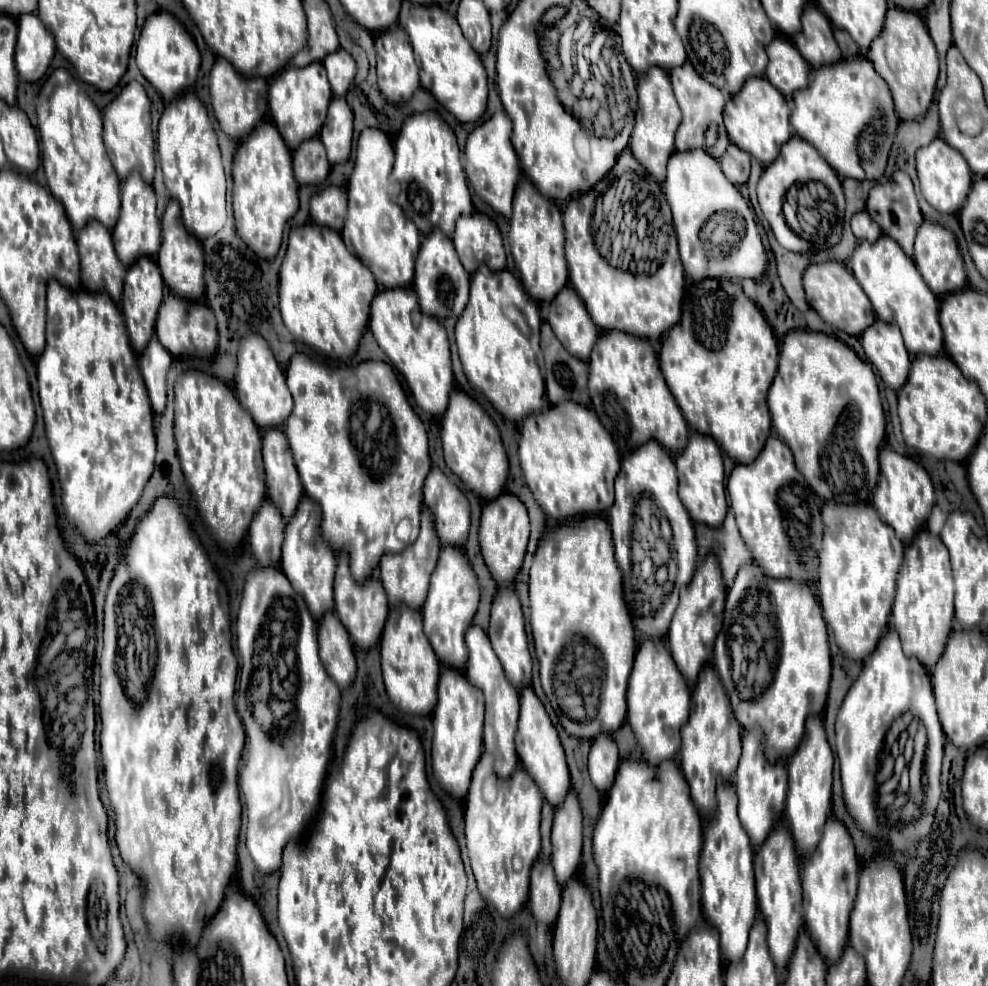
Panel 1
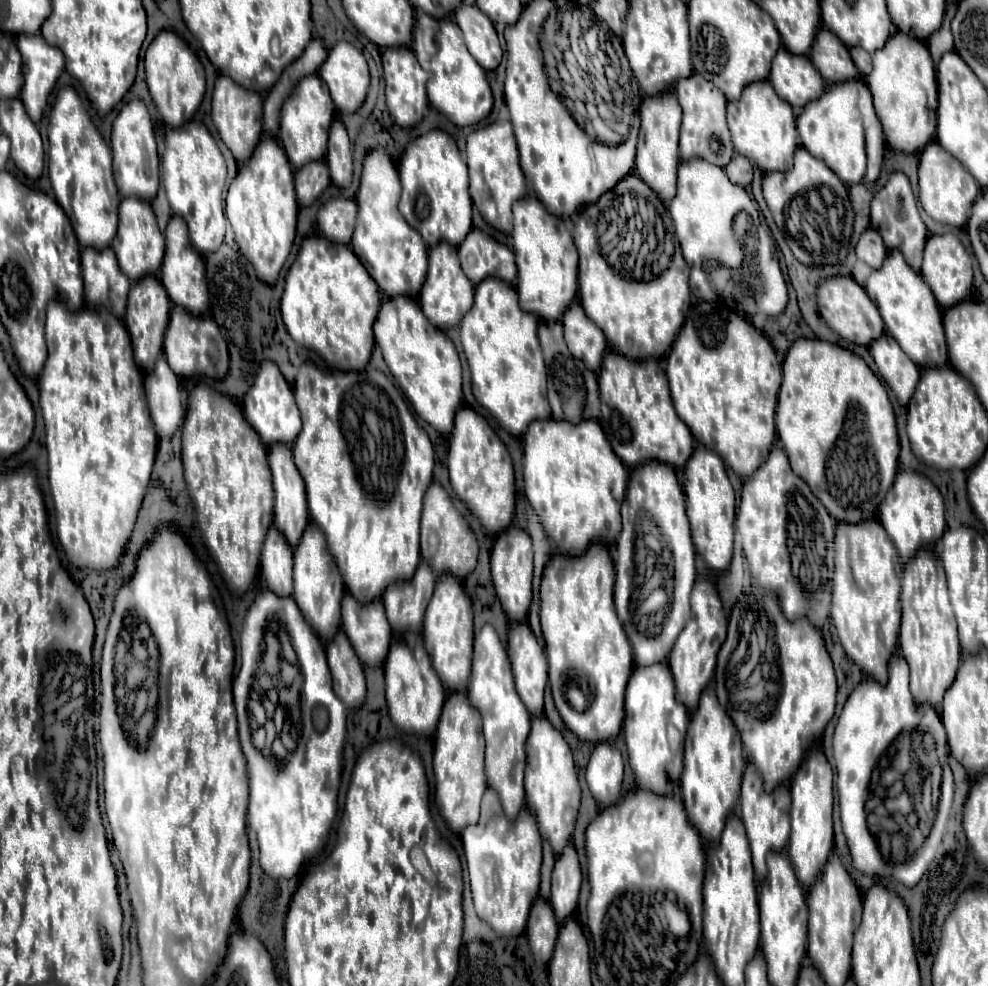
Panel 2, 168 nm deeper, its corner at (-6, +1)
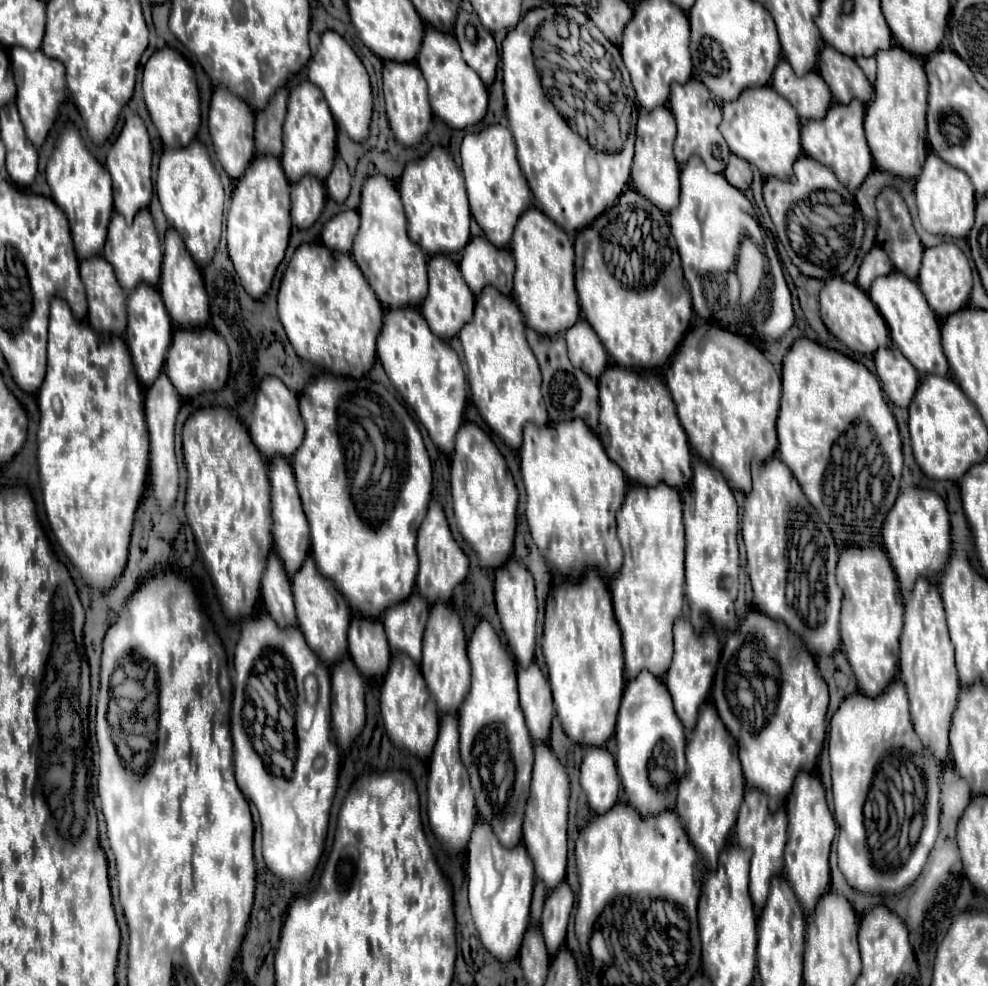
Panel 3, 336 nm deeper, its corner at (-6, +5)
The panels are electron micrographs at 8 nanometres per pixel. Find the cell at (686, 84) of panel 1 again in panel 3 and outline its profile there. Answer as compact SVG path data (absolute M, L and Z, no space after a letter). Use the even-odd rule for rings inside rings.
M690 79L686 85L678 85L678 83L672 85L670 109L672 109L672 115L678 125L678 135L674 139L676 161L680 165L684 165L690 155L700 155L702 161L706 163L708 171L724 173L728 159L730 159L730 149L718 131L718 125L722 121L722 109L712 101L706 85L698 79Z

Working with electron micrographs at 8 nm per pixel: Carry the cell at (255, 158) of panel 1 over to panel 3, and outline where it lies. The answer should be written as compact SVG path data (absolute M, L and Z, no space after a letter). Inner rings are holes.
M258 157L250 163L244 177L236 181L232 203L226 217L228 257L250 297L262 299L272 285L276 267L284 259L290 237L290 183L276 157Z

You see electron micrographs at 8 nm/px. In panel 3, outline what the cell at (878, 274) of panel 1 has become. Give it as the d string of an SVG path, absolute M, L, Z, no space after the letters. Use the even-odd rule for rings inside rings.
M894 271L888 277L878 277L876 281L872 281L868 295L870 295L870 301L882 313L882 317L890 329L892 343L904 353L904 357L912 363L912 367L920 375L936 373L936 375L946 377L950 373L950 369L948 369L948 361L946 361L942 345L940 345L940 327L938 327L936 315L932 313L932 309L928 309L928 303L924 301L924 295L920 293L918 283L908 279L902 273Z

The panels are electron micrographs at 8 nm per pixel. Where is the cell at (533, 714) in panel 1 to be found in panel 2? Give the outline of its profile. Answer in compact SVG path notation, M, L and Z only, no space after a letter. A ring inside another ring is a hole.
M542 713L540 717L532 717L532 729L526 741L526 757L528 757L524 779L526 805L536 813L542 839L548 839L554 853L558 855L574 831L580 807L580 785L576 777L572 749L568 747L562 733Z

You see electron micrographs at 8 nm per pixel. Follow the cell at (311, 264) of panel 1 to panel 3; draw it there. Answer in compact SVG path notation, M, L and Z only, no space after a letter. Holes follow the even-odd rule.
M304 243L290 259L280 291L278 315L296 355L326 367L334 375L366 375L376 363L376 337L382 329L382 305L348 253L332 253L320 243Z

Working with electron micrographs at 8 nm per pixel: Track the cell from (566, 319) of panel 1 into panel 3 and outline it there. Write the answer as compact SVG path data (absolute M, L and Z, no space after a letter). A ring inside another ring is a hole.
M580 319L576 321L566 333L566 343L568 343L568 357L572 365L578 369L584 369L588 377L598 379L600 373L608 365L608 353L600 345L600 339L596 337L594 329L588 325L588 321Z

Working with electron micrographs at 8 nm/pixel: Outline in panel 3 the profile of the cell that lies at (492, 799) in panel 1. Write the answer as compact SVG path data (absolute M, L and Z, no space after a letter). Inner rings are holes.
M476 819L468 845L468 901L480 941L500 961L518 955L522 937L530 925L530 901L534 889L534 865L524 843L506 849L496 841L490 825Z

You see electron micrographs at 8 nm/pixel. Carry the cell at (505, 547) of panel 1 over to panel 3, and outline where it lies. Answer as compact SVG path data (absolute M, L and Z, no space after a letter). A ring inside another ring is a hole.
M510 559L506 565L496 569L496 609L502 623L502 631L508 641L508 649L512 651L514 659L520 663L520 667L528 667L534 661L534 643L536 643L536 595L534 595L534 579L530 571L518 563L516 559Z

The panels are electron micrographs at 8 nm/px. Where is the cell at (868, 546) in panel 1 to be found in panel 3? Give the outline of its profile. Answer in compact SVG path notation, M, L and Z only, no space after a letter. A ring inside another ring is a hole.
M870 543L866 547L846 549L836 567L836 579L844 593L842 599L842 647L858 689L866 697L878 697L894 681L900 655L900 633L904 625L904 599L896 581L896 573L886 553Z

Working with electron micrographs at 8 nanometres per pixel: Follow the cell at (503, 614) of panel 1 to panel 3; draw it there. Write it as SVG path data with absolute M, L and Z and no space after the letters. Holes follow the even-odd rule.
M532 663L528 669L518 667L518 693L520 693L520 707L524 711L526 727L532 741L548 743L554 705L550 685L540 673L536 663Z

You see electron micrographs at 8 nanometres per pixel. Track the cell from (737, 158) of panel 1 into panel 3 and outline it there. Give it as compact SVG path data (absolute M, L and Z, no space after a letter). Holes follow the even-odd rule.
M732 155L730 161L728 161L728 167L724 171L724 177L730 185L734 185L736 189L740 191L746 191L752 183L752 169L750 169L750 163Z

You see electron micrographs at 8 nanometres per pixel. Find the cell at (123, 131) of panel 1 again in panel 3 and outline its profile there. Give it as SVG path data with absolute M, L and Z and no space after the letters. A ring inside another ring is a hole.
M138 115L126 117L126 123L106 155L106 169L112 175L114 211L130 225L140 209L146 209L152 199L152 145L144 121Z

